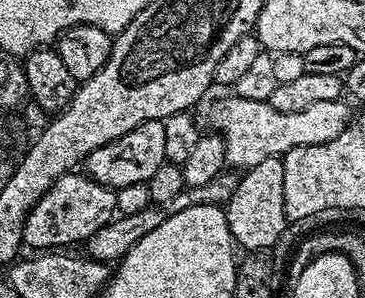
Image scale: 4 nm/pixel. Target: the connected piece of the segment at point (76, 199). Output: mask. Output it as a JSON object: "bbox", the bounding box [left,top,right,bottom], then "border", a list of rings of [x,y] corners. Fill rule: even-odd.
{"bbox":[24,174,118,250],"border":[[[67,174],[61,176],[53,186],[40,198],[38,205],[32,210],[28,222],[24,226],[24,244],[30,250],[62,250],[65,244],[78,244],[90,239],[96,230],[115,219],[118,207],[114,197],[115,189],[97,184],[85,174]]]}

